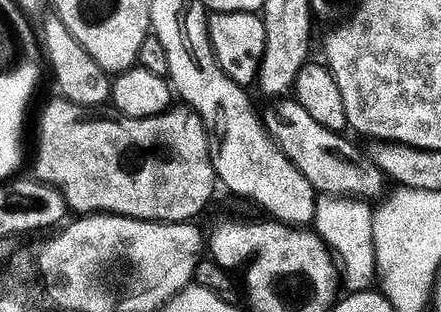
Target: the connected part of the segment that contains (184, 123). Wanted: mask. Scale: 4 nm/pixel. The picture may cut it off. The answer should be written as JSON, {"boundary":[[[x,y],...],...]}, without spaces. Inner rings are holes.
{"boundary":[[[63,100],[54,121],[54,109],[46,105],[38,117],[38,146],[32,149],[33,176],[39,181],[55,185],[78,215],[108,213],[112,217],[127,217],[137,221],[155,221],[161,225],[184,225],[193,222],[210,205],[214,188],[220,182],[214,176],[210,154],[210,136],[200,115],[189,107],[171,107],[165,113],[144,119],[121,115],[93,117],[95,114],[83,105]]]}

